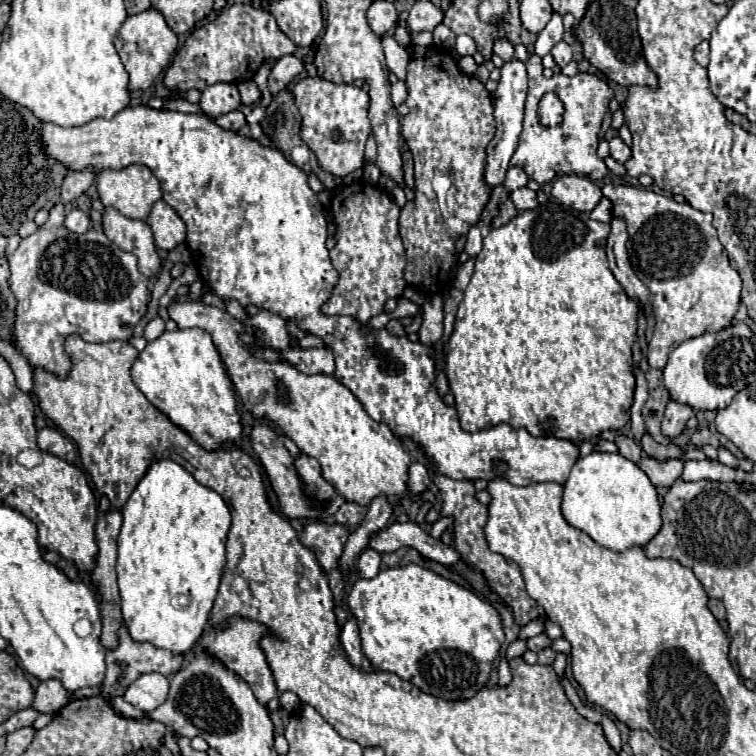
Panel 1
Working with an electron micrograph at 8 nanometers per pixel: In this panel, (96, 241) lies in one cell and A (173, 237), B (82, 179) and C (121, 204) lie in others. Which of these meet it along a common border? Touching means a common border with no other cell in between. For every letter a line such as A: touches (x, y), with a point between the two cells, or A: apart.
A: apart
B: touches (63, 202)
C: apart

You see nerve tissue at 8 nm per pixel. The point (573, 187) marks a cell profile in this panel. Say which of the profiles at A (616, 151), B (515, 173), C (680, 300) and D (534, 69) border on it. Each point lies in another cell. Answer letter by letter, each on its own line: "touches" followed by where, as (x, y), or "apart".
A: apart
B: apart
C: touches (600, 189)
D: touches (578, 175)

